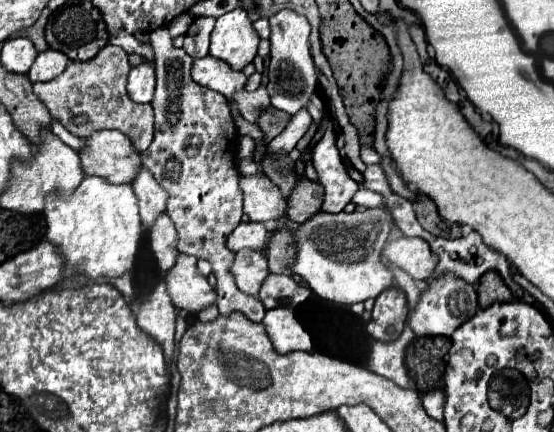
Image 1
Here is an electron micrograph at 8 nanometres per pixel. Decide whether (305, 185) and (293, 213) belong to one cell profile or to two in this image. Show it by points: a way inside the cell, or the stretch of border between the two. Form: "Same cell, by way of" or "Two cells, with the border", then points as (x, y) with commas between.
Same cell, by way of (300, 200)

